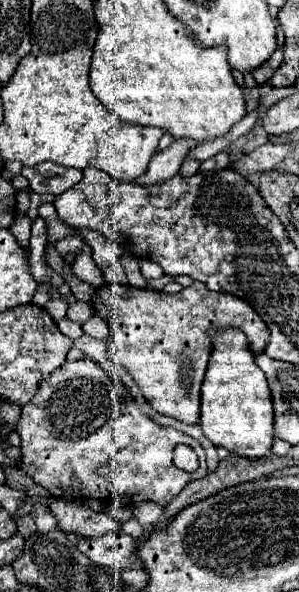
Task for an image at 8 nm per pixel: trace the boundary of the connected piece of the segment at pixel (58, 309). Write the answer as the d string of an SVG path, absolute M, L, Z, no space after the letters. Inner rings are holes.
M48 300L48 314L54 318L54 320L62 320L66 316L66 310L68 310L68 304L64 304L64 300Z

